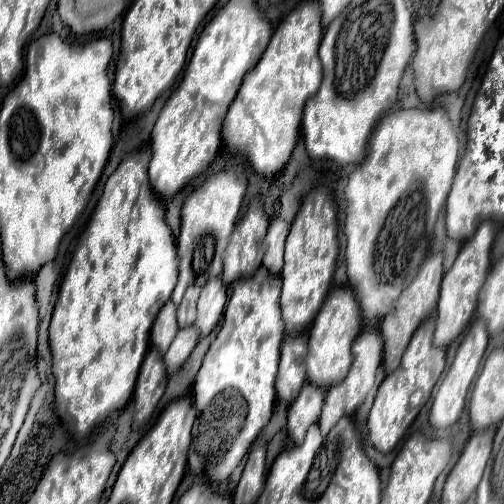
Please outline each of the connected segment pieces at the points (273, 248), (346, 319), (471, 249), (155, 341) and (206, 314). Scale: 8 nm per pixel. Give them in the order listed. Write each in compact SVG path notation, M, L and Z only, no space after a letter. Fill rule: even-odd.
M272 219L268 227L268 235L264 239L266 255L264 255L264 267L270 271L270 275L280 275L284 265L284 241L290 231L290 225L284 219Z
M336 287L328 293L324 305L320 307L314 325L310 329L310 339L308 339L308 357L306 357L306 371L308 371L308 381L316 383L316 387L332 387L340 381L350 371L352 365L352 341L360 333L360 305L356 303L356 297L350 287Z
M484 221L476 235L464 243L460 249L452 269L444 275L442 279L442 291L440 291L440 301L438 301L438 319L436 319L436 333L434 333L434 343L436 347L448 347L470 323L470 317L476 309L478 303L478 291L484 285L484 275L490 269L490 247L494 241L494 223Z
M168 301L160 309L160 313L158 313L158 317L156 317L154 325L152 325L152 333L150 333L150 341L160 351L160 355L164 355L168 351L176 331L178 331L178 325L176 325L176 305L172 301Z
M210 279L202 287L202 293L198 299L198 319L196 319L200 337L206 337L214 331L214 327L218 325L224 313L226 299L228 299L228 293L226 293L226 285L222 283L222 279Z

